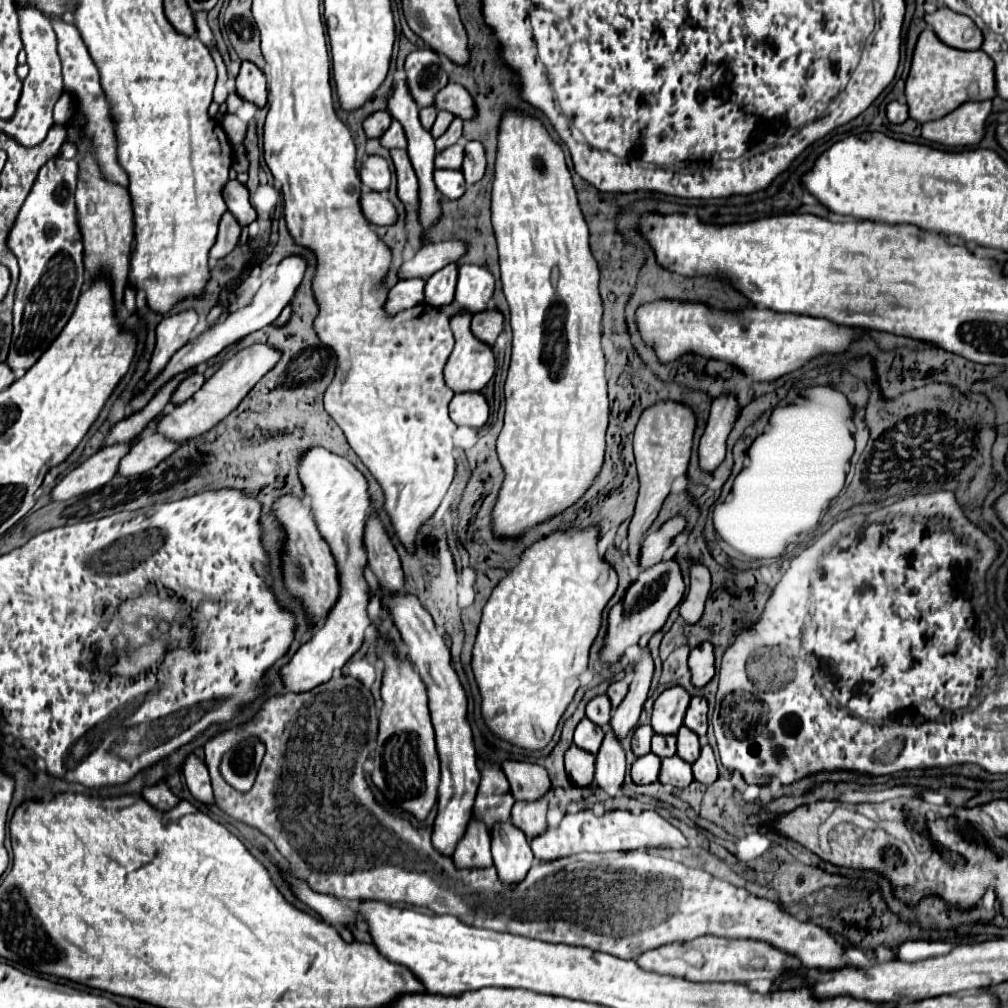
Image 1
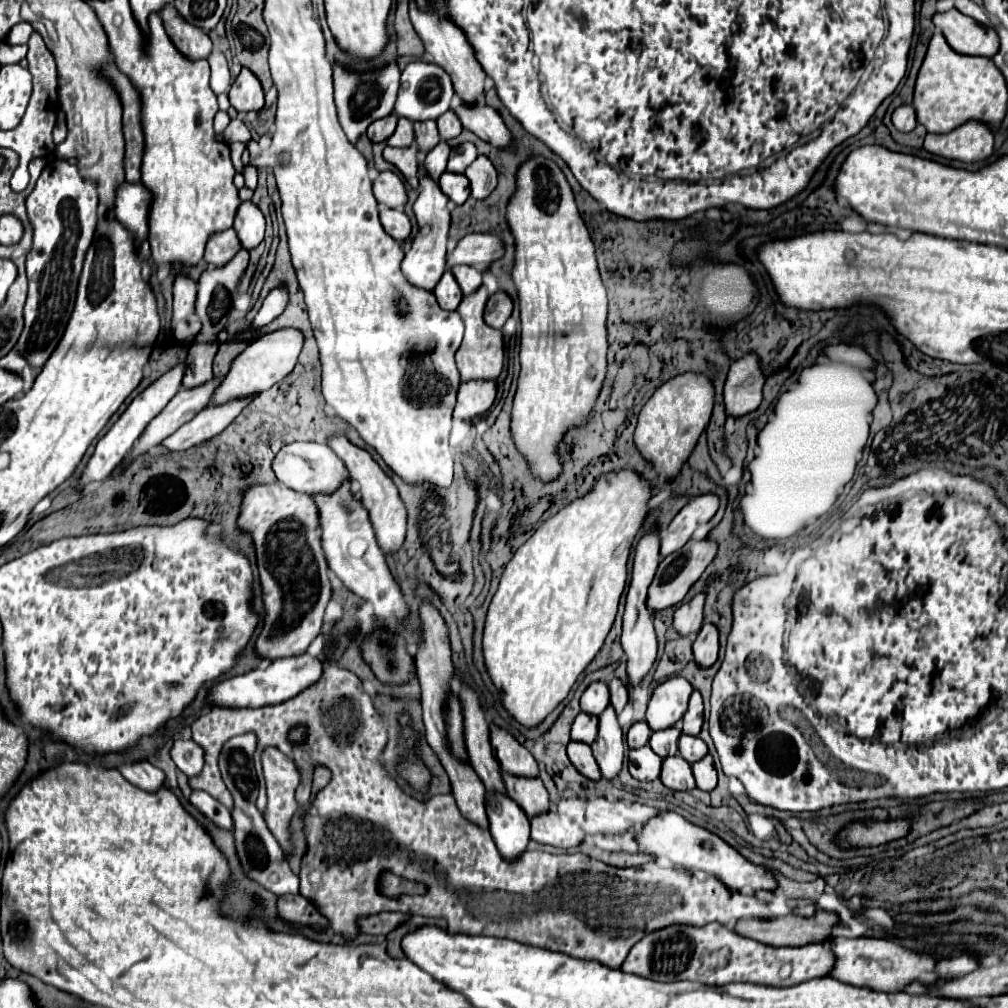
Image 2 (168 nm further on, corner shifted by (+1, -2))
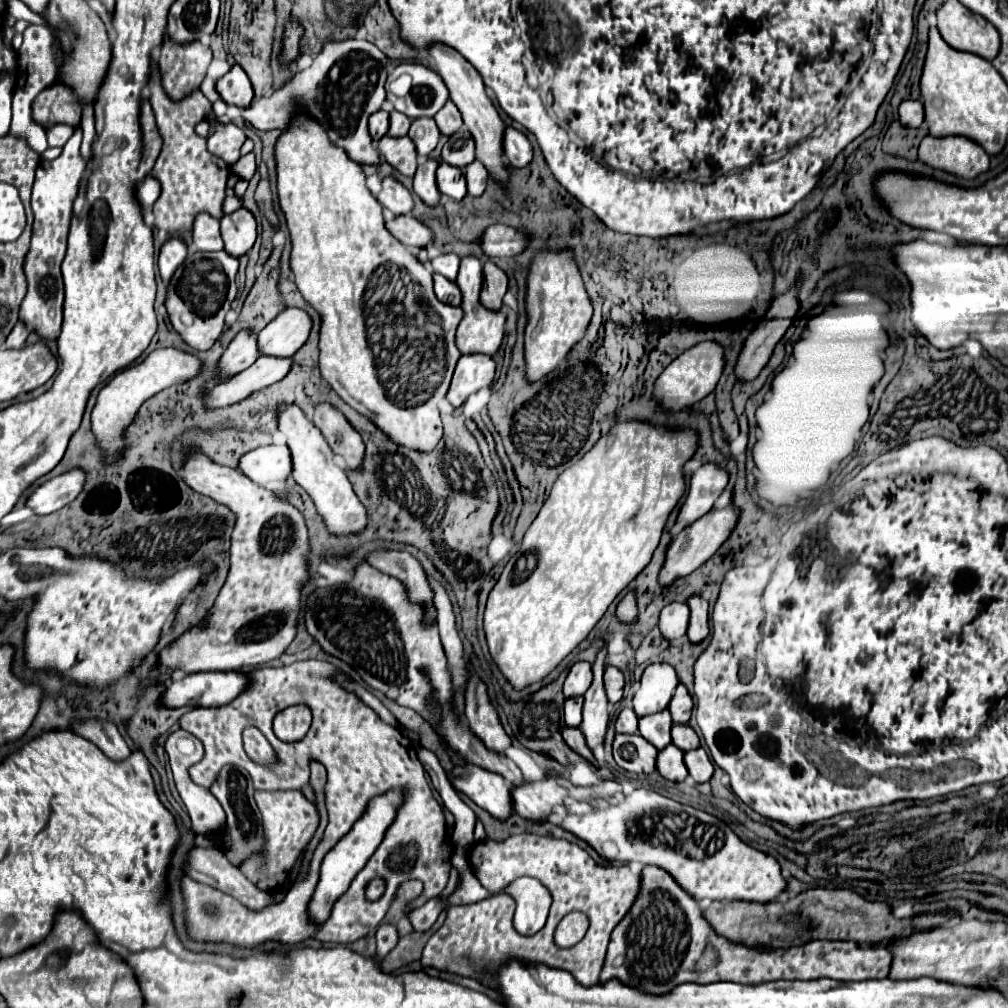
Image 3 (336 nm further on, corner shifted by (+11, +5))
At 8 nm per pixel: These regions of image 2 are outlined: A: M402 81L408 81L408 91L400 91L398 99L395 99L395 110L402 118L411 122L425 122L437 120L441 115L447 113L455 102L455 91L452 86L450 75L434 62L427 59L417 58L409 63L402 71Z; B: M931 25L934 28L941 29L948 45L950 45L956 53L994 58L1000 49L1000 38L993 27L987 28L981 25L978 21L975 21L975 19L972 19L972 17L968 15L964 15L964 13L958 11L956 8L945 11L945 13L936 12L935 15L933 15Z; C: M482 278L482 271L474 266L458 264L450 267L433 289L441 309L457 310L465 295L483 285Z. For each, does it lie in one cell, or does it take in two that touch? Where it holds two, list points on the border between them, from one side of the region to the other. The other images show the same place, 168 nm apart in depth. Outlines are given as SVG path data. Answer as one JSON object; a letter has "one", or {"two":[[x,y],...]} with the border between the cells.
{"A":"one","B":"one","C":{"two":[[449,269],[457,282],[464,295]]}}

